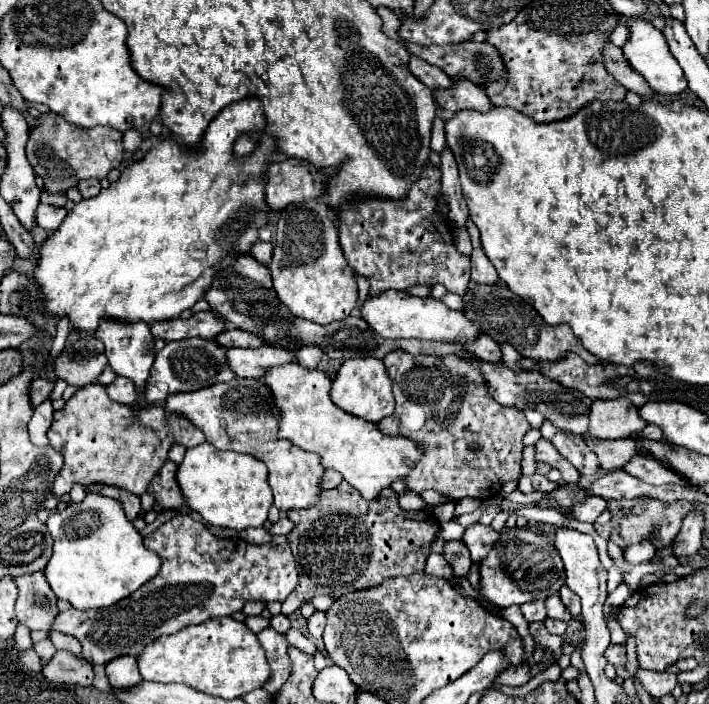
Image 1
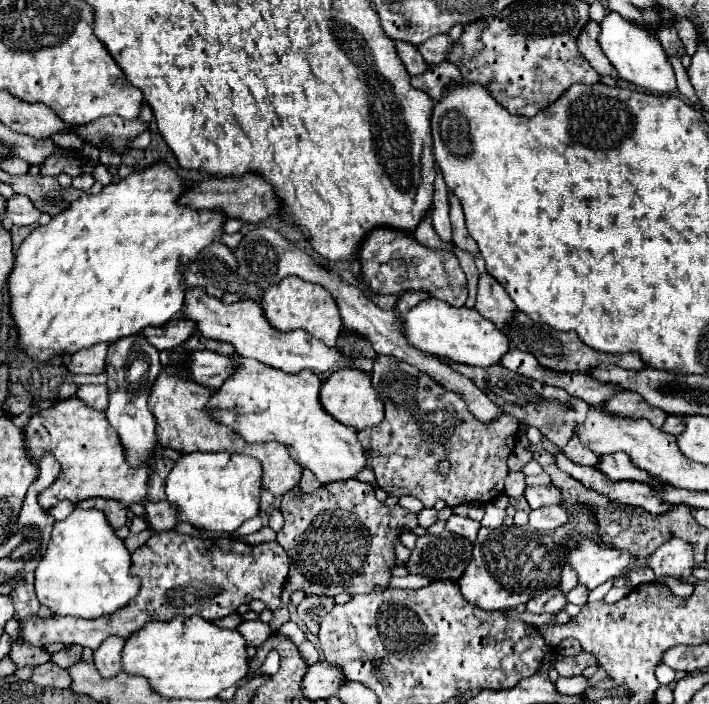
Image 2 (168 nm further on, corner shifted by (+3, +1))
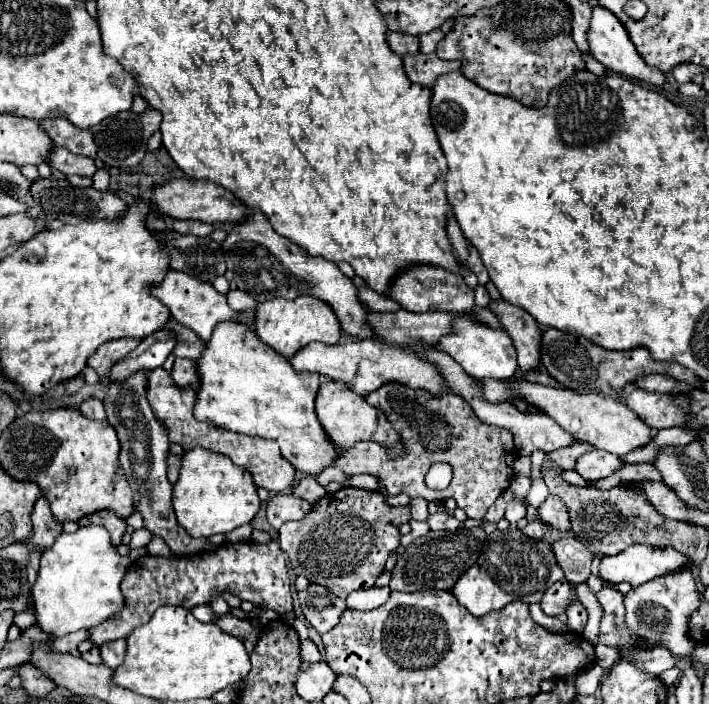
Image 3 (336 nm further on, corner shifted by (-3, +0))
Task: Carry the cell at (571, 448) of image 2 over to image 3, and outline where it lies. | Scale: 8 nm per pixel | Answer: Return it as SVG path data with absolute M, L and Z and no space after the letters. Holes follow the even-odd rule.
M575 443L567 449L557 449L553 453L549 453L549 459L553 461L555 467L559 469L575 469L575 461L583 455L591 451L591 445L585 445L585 443Z

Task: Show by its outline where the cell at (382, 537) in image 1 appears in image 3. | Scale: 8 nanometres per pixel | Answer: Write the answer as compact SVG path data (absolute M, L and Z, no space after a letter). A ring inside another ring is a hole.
M343 487L343 489L335 491L335 493L327 493L323 499L319 499L319 501L313 505L313 509L311 509L301 521L287 521L287 523L283 523L281 529L279 529L279 545L281 545L281 549L287 553L291 565L293 565L295 575L301 575L301 577L305 577L305 579L309 579L309 581L313 581L313 583L319 583L319 585L327 587L331 593L335 593L337 597L345 599L345 597L347 597L351 591L355 591L355 589L369 589L369 587L375 585L377 577L385 571L385 561L387 561L389 553L399 547L399 531L397 531L397 527L399 527L401 523L407 523L409 519L411 519L409 507L393 507L393 505L389 505L389 503L383 499L383 495L377 493L377 491L355 489L355 487Z

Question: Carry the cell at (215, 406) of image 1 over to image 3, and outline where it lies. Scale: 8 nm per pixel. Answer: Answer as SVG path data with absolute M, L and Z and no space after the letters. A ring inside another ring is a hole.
M157 367L149 373L149 389L147 389L147 399L153 409L153 413L167 425L169 429L169 441L179 443L185 451L193 447L205 447L213 453L221 453L231 457L235 465L251 471L253 481L257 487L269 489L271 493L281 493L281 491L291 491L295 483L295 467L281 457L279 445L259 439L259 437L247 437L241 433L231 433L231 431L221 431L219 427L211 423L199 423L193 417L193 405L197 401L197 393L193 389L179 389L175 381L171 381L171 375L163 369Z

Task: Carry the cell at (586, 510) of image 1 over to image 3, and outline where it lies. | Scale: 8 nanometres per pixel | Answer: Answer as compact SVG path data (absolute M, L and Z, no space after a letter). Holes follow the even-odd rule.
M535 519L535 521L531 521L531 523L523 529L523 533L525 533L527 537L531 537L531 539L541 539L543 533L545 533L545 529L547 529L547 525L545 525L543 521Z

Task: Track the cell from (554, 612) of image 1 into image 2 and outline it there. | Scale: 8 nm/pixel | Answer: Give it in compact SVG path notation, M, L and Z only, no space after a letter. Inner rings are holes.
M563 548L563 554L561 554L561 566L563 566L563 572L561 572L561 590L563 592L569 592L569 590L573 590L575 588L575 584L579 582L577 580L577 572L565 562L565 558L567 558L567 548Z

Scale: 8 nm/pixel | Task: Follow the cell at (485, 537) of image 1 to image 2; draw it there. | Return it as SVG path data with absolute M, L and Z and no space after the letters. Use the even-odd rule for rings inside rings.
M451 516L451 518L445 522L445 528L447 528L449 532L455 532L455 534L465 536L467 540L475 542L477 532L479 532L479 528L481 528L481 524L479 524L479 522L475 522L475 520L471 520L471 518L463 518L463 516Z

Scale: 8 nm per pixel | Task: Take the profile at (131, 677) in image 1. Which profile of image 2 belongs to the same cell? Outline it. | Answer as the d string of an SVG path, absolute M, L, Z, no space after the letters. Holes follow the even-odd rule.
M111 636L107 640L103 640L103 644L95 650L95 656L93 656L93 662L99 670L101 676L105 678L111 678L121 670L121 650L123 650L123 642L121 638L117 636Z

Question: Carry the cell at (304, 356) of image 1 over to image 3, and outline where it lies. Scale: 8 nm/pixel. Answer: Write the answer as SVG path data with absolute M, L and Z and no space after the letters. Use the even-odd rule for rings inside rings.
M295 297L291 301L271 299L265 303L257 303L257 317L255 317L255 333L261 337L263 343L273 347L283 357L291 357L297 349L305 347L311 341L321 341L327 345L339 343L341 329L339 319L335 319L335 311L317 297Z

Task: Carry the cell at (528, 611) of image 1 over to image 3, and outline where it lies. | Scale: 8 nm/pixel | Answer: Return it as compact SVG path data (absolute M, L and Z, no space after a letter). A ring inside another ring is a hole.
M557 581L547 589L547 593L541 599L541 609L545 615L557 617L567 611L567 607L577 599L577 593L573 591L573 585L569 581Z

